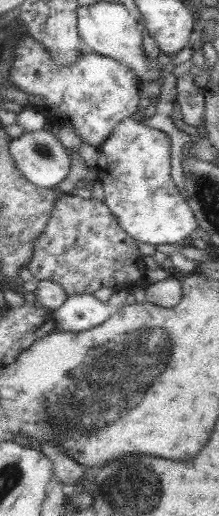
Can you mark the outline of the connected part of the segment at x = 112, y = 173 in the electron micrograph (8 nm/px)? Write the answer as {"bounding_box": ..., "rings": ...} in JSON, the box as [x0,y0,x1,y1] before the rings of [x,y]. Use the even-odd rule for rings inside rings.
{"bounding_box":[96,117,198,246],"rings":[[[127,117],[105,143],[96,147],[96,177],[104,186],[104,203],[133,240],[155,246],[175,242],[183,246],[183,240],[197,228],[198,222],[171,179],[171,138],[143,123],[140,117]]]}

